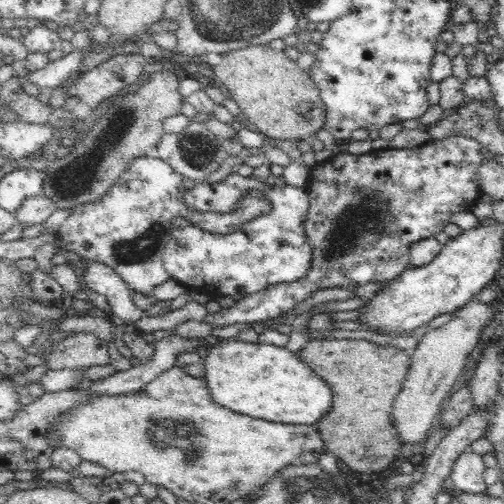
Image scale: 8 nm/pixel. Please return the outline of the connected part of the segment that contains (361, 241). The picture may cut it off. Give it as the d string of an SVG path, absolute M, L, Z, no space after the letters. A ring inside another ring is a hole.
M449 136L411 149L372 149L369 153L354 155L339 152L321 165L311 168L306 191L309 209L304 219L311 266L309 272L292 283L279 283L239 299L230 310L208 314L206 323L212 326L228 326L234 323L257 323L277 319L307 300L318 290L370 283L384 283L396 279L408 266L412 244L443 232L451 222L451 214L470 211L483 196L477 170L481 162L490 160L492 153L478 141L464 136Z

